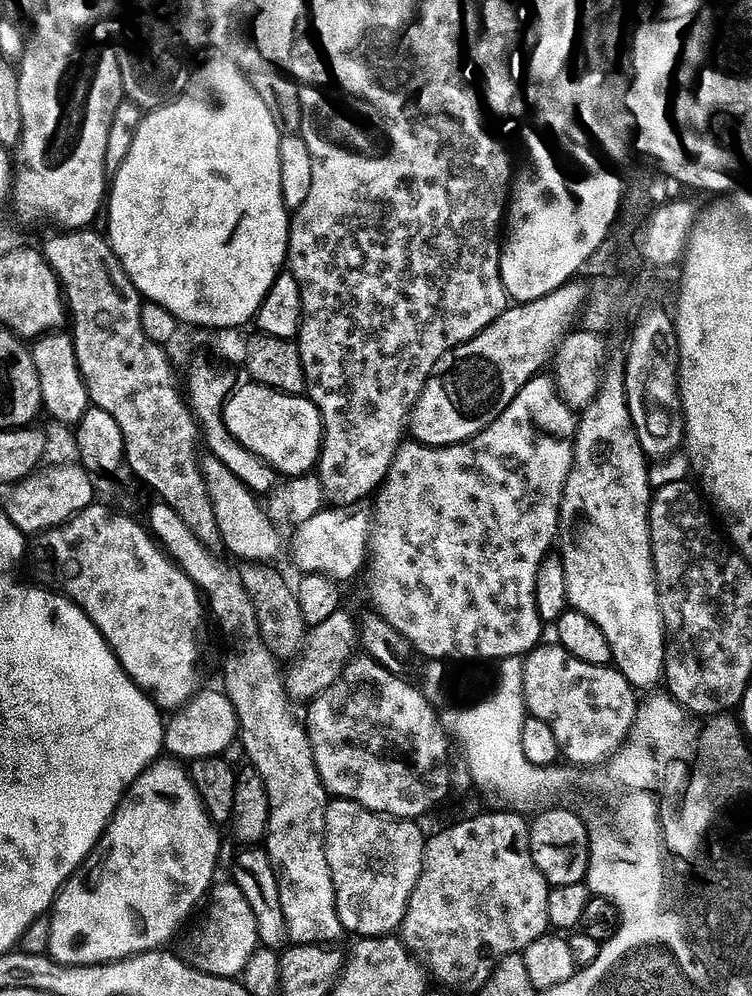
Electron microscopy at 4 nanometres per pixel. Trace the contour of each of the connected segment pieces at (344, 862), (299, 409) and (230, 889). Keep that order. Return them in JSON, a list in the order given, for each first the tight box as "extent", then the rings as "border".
[{"extent":[326,799,426,937],"border":[[[333,799],[326,810],[326,858],[336,887],[336,905],[338,918],[342,918],[345,933],[357,932],[357,937],[390,936],[403,925],[404,915],[414,886],[424,865],[424,845],[426,832],[415,820],[395,820],[392,816],[383,816],[366,810],[352,800]]]},{"extent":[224,384,324,477],"border":[[[245,384],[245,388],[239,387],[229,397],[224,407],[224,420],[234,438],[275,468],[281,477],[309,475],[319,465],[324,451],[324,420],[318,406],[307,395],[287,396],[261,384]]]},{"extent":[186,882,261,980],"border":[[[234,882],[217,883],[210,893],[212,905],[204,916],[204,921],[192,932],[188,940],[186,959],[193,968],[202,970],[211,976],[235,980],[243,977],[250,958],[254,958],[257,948],[261,947],[258,938],[258,921],[254,919],[254,910],[242,890]]]}]

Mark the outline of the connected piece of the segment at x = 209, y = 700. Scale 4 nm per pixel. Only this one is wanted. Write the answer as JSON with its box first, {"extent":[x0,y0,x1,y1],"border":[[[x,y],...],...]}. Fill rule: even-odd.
{"extent":[164,690,240,762],"border":[[[201,690],[190,703],[184,705],[175,713],[173,720],[167,721],[164,729],[164,749],[169,757],[181,762],[195,762],[210,760],[225,755],[231,744],[237,743],[240,734],[238,714],[230,702],[230,698],[223,691],[207,692]]]}

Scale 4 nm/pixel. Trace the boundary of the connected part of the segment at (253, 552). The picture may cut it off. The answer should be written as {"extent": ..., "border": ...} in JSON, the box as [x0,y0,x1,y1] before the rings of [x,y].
{"extent":[203,455,286,565],"border":[[[209,455],[203,461],[203,465],[204,477],[210,490],[210,502],[214,502],[214,518],[218,518],[218,530],[224,539],[224,548],[232,551],[237,556],[237,561],[252,561],[266,565],[276,562],[283,552],[285,555],[286,540],[284,542],[279,530],[272,525],[271,518],[264,513],[264,508],[260,505],[263,503],[256,493],[234,474],[230,474],[230,470],[226,470],[226,466],[222,466],[222,462],[218,462],[216,456]]]}

